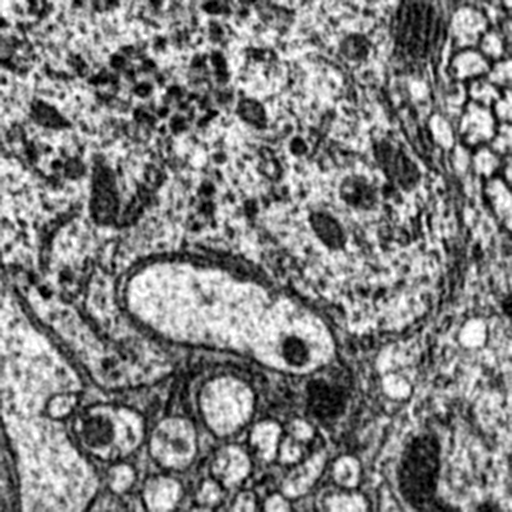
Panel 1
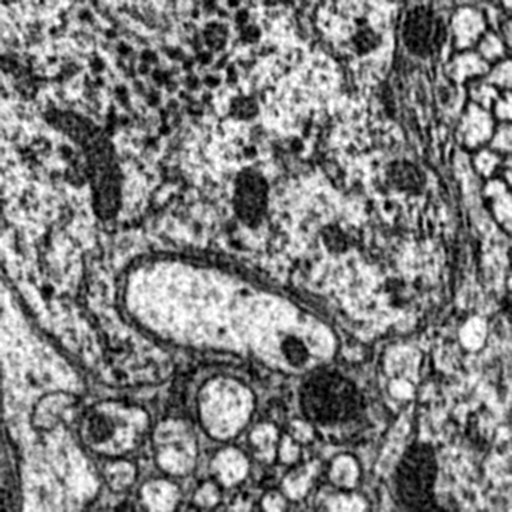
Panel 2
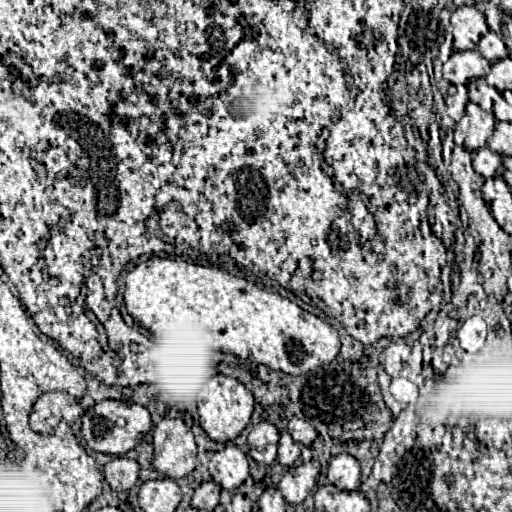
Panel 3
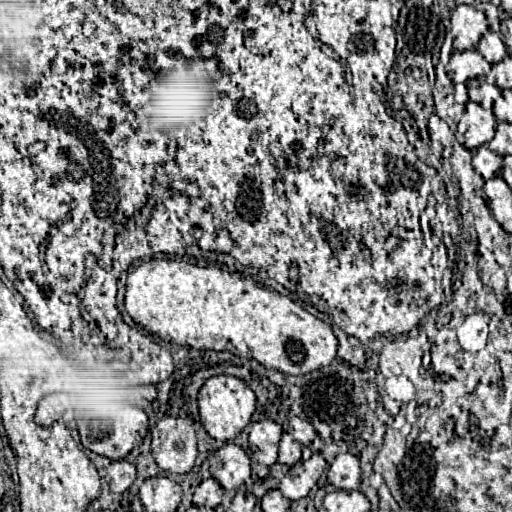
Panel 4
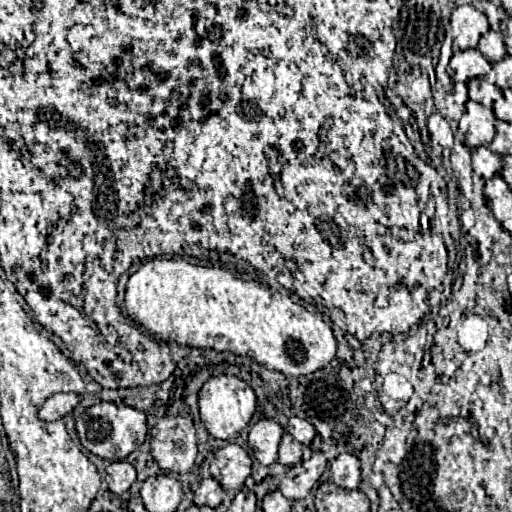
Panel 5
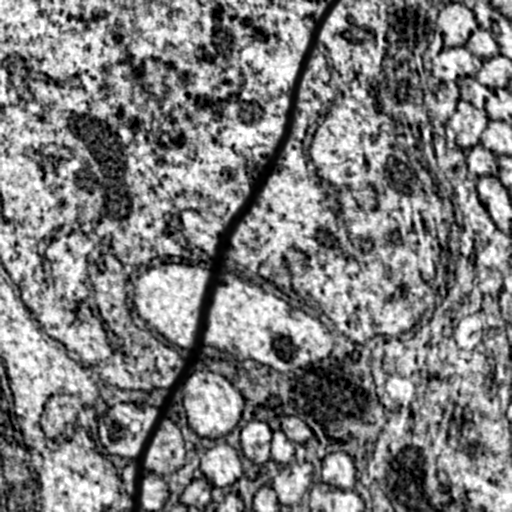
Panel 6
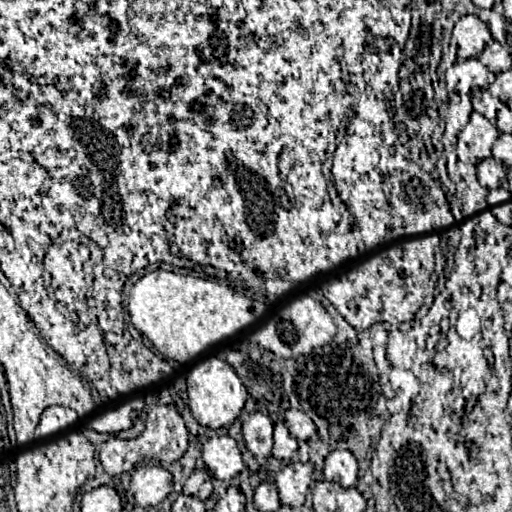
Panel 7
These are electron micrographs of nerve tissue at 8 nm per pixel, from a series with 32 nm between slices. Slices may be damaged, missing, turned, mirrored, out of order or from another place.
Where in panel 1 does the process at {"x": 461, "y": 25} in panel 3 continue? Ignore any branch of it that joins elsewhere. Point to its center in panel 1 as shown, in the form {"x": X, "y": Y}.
{"x": 468, "y": 25}

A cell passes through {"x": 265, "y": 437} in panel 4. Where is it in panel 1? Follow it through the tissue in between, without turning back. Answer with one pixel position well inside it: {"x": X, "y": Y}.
{"x": 265, "y": 437}

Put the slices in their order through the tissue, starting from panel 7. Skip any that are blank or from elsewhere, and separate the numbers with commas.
7, 6, 3, 2, 4, 5, 1

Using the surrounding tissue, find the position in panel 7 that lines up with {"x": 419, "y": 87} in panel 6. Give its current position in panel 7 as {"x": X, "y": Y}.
{"x": 433, "y": 99}

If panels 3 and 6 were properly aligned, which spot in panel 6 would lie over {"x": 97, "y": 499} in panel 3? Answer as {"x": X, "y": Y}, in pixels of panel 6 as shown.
{"x": 114, "y": 505}

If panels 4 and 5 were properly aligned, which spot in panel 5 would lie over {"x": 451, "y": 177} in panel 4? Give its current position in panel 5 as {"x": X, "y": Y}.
{"x": 451, "y": 177}

